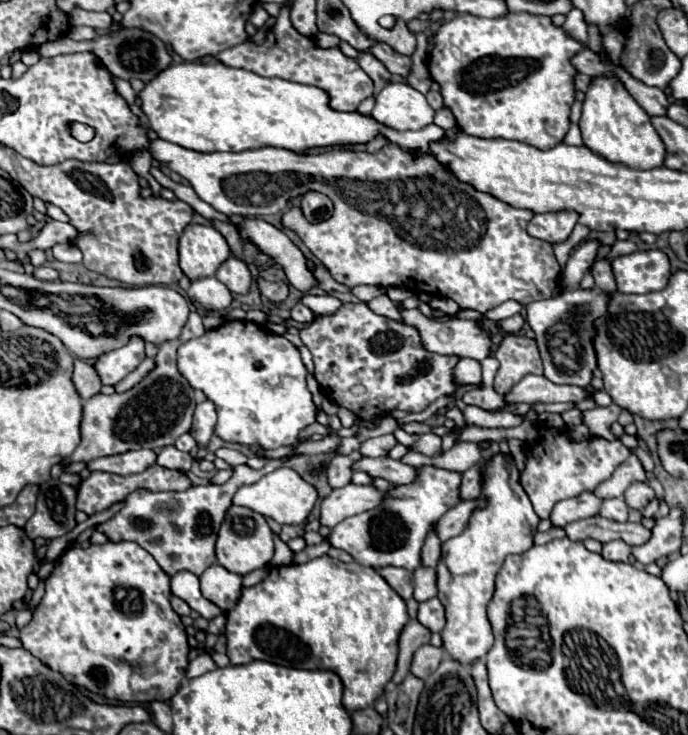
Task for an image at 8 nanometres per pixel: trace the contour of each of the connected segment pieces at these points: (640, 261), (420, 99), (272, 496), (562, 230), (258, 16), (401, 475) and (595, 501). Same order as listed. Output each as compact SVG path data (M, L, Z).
M637 250L633 254L615 256L611 270L617 282L617 292L647 294L663 290L671 278L671 264L663 250Z
M389 82L375 98L371 118L379 124L405 132L419 130L433 122L435 110L429 106L425 96L413 90L409 84Z
M277 468L275 472L263 476L257 484L243 486L237 490L233 496L233 504L237 506L247 506L263 516L273 518L279 524L305 524L311 510L315 508L317 502L317 490L313 484L305 482L295 470L291 468Z
M559 210L549 214L535 214L527 226L527 232L533 238L555 244L555 242L563 242L571 234L575 224L577 224L577 212Z
M263 6L255 8L253 14L251 14L251 18L249 18L249 22L251 22L253 26L257 26L257 28L263 28L263 26L267 24L267 20L269 20L269 14L267 14L267 10L265 10Z
M389 456L383 458L361 458L353 470L363 470L369 476L377 478L385 478L389 480L393 486L395 484L411 484L411 480L415 480L415 466L403 464L399 460L393 460Z
M583 492L575 498L567 498L555 504L553 514L551 514L551 522L553 526L565 526L569 522L587 518L587 516L597 516L599 508L601 508L603 500L597 498L593 492Z

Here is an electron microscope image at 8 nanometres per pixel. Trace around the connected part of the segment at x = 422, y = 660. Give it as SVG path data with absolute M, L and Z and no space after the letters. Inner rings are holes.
M431 644L421 646L415 656L413 656L413 664L411 664L411 674L417 678L427 678L431 672L435 672L435 668L441 664L443 660L443 650L435 648Z

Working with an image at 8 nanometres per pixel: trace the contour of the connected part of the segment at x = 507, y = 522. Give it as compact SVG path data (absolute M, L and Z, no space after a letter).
M497 452L483 464L483 488L479 498L485 500L485 506L475 508L467 528L441 544L441 560L451 576L449 582L439 582L439 600L447 616L441 636L443 648L461 664L483 658L493 646L485 610L495 592L495 576L505 556L527 552L527 548L533 546L533 536L541 522L519 482L519 468L511 454Z

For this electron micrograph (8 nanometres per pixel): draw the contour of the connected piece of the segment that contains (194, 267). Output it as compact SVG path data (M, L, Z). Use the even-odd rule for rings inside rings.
M189 224L179 238L179 266L189 280L215 276L229 254L225 238L213 226Z

